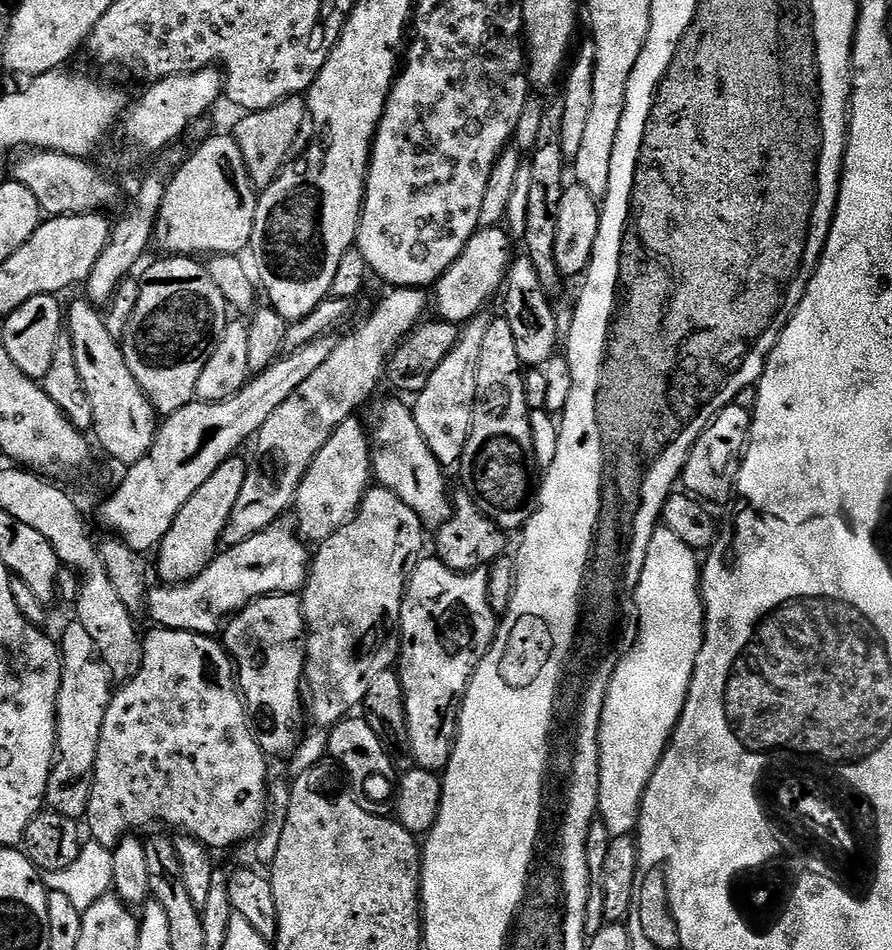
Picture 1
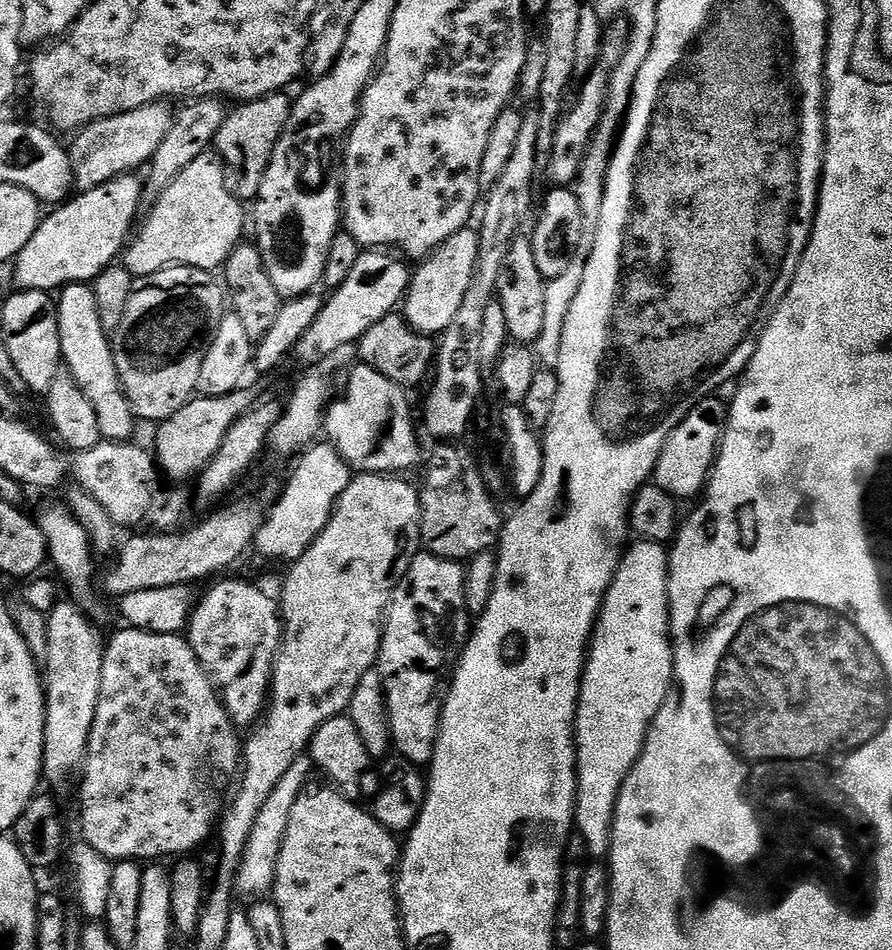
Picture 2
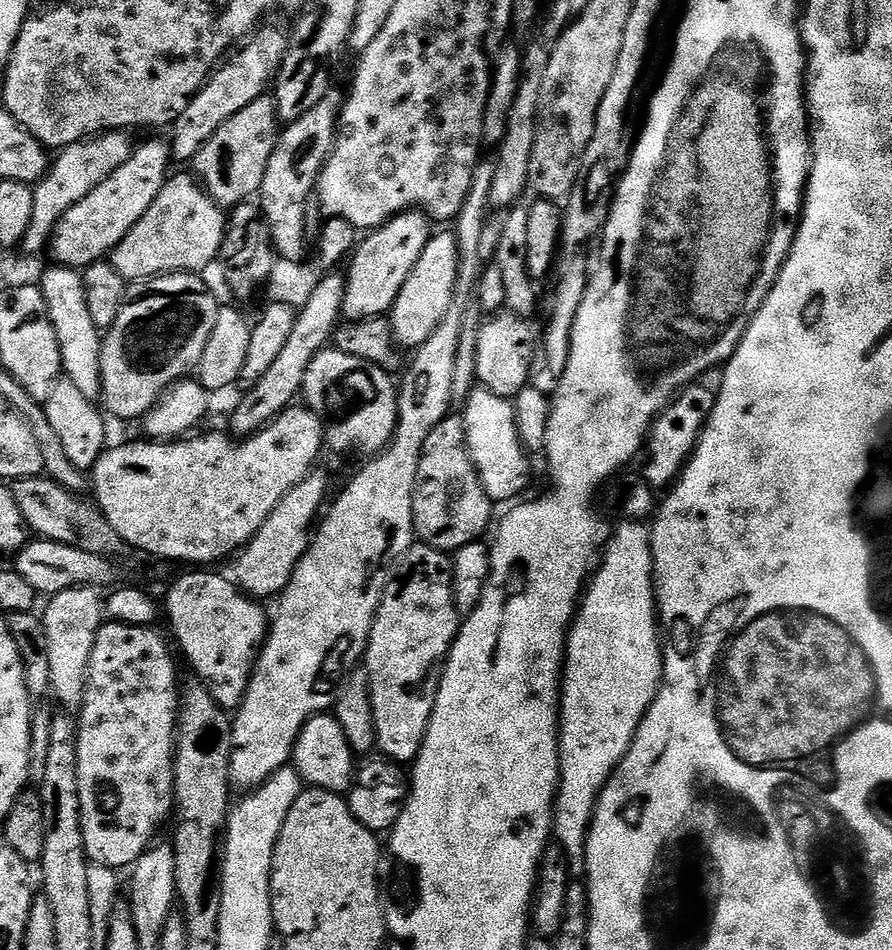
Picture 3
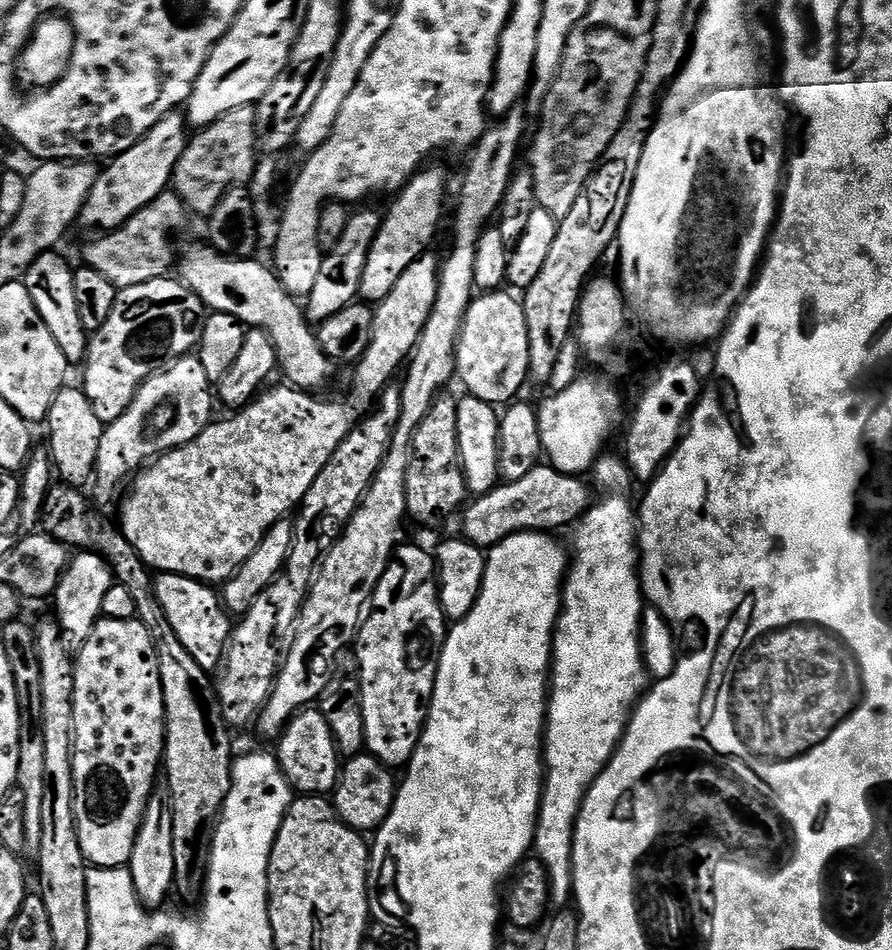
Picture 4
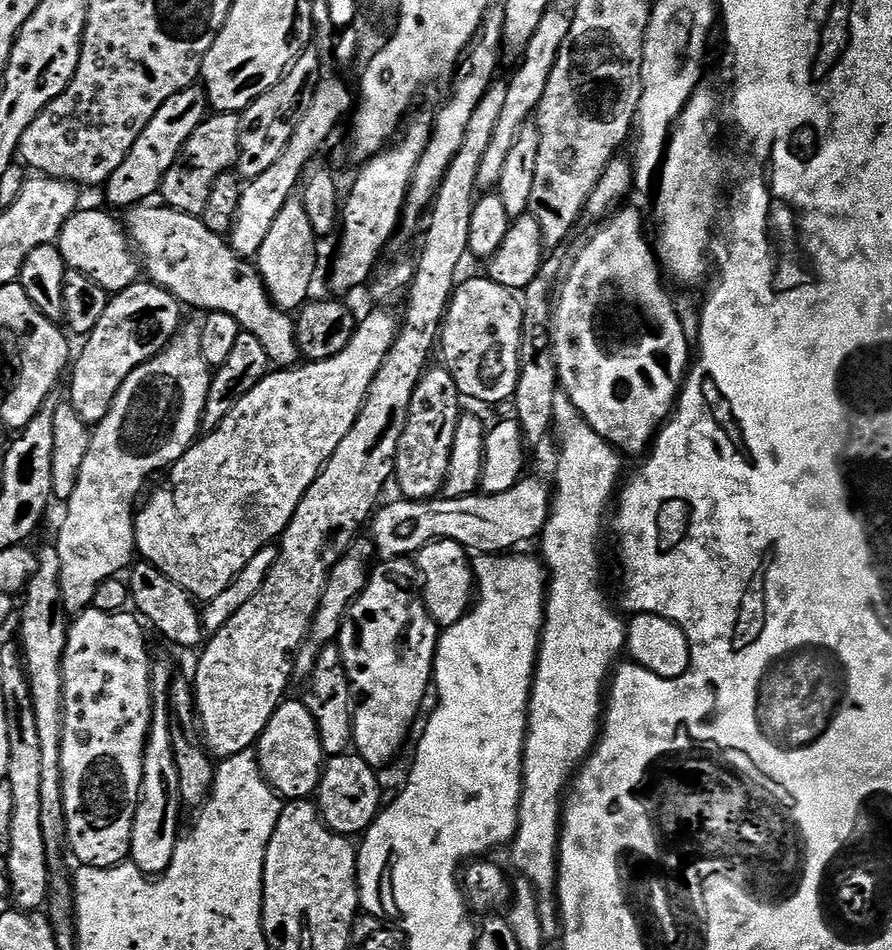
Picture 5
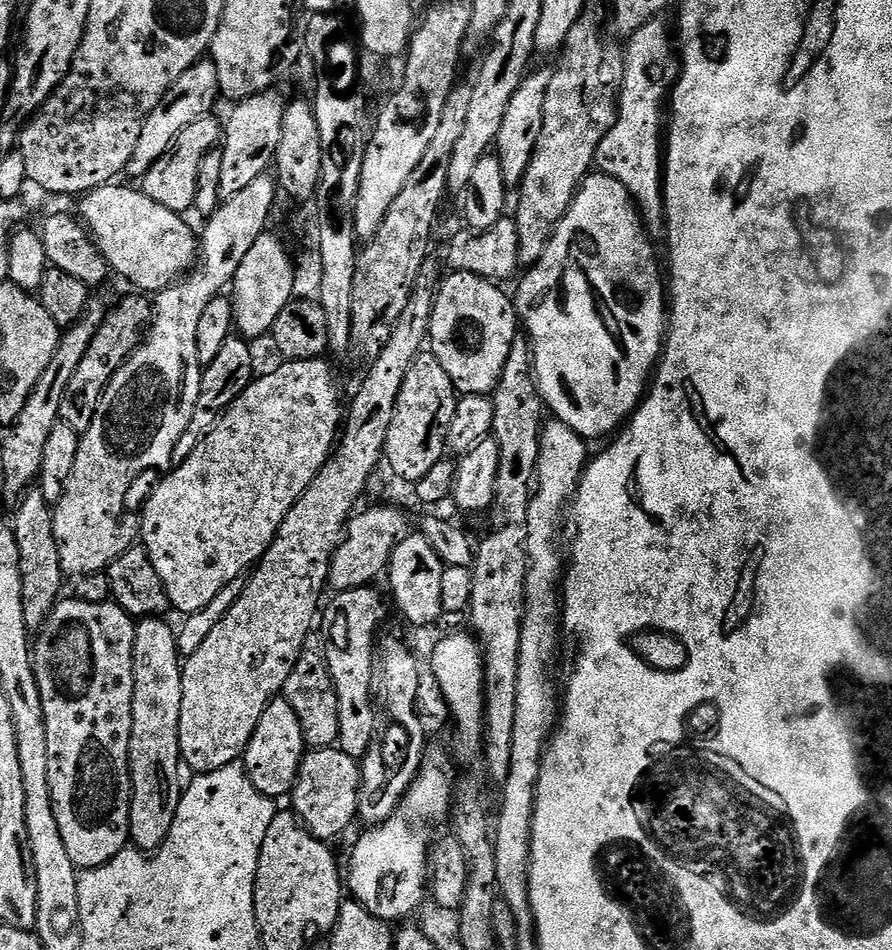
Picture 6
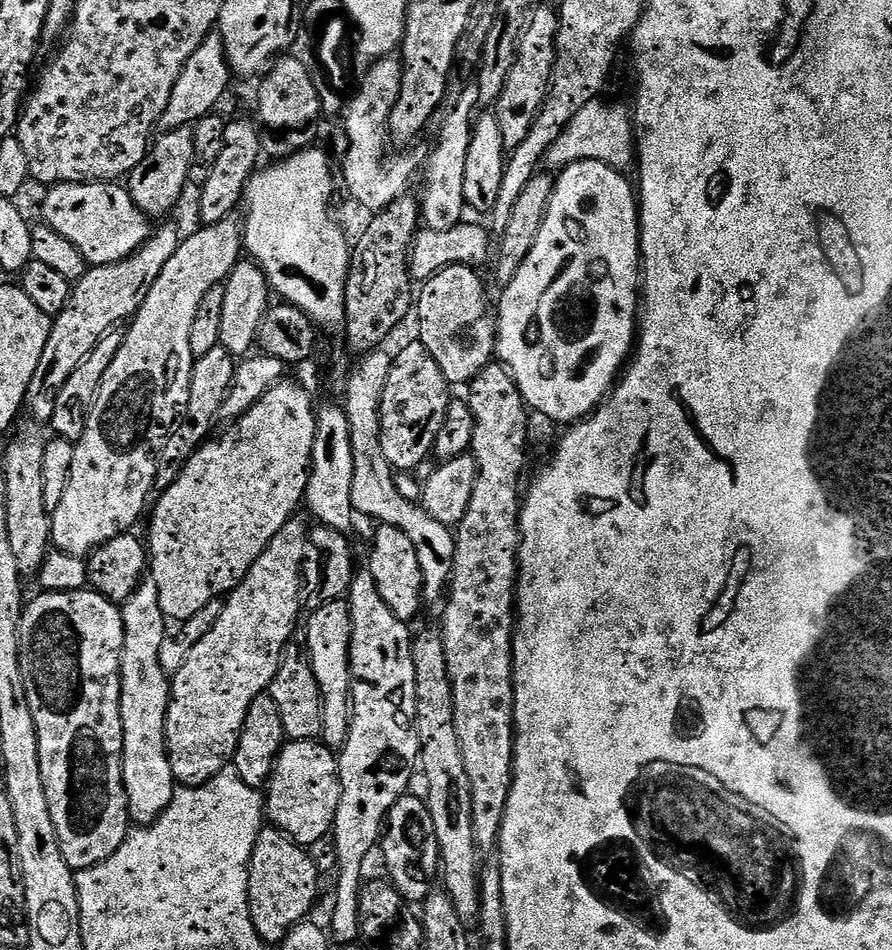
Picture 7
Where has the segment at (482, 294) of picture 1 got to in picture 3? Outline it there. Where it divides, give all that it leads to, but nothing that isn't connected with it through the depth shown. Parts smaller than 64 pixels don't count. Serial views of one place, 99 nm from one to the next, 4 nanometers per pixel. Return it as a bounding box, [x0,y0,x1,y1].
[390,231,460,350]

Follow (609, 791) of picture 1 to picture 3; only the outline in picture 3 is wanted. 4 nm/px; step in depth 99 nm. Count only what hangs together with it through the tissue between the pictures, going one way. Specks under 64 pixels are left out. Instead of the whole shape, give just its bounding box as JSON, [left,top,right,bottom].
[554,523,666,858]

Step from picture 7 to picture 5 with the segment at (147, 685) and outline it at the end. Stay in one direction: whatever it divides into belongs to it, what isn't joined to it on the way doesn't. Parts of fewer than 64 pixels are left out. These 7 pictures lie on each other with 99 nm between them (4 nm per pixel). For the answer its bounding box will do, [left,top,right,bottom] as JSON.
[130,660,182,874]

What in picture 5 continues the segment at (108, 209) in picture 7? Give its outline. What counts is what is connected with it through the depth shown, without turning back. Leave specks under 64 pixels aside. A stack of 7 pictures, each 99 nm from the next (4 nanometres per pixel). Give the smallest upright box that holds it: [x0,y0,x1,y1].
[126,206,301,369]

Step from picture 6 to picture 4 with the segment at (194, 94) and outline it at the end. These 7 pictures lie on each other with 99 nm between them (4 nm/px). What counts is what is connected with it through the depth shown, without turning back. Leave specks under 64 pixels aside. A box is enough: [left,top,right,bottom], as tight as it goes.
[78,111,190,230]

